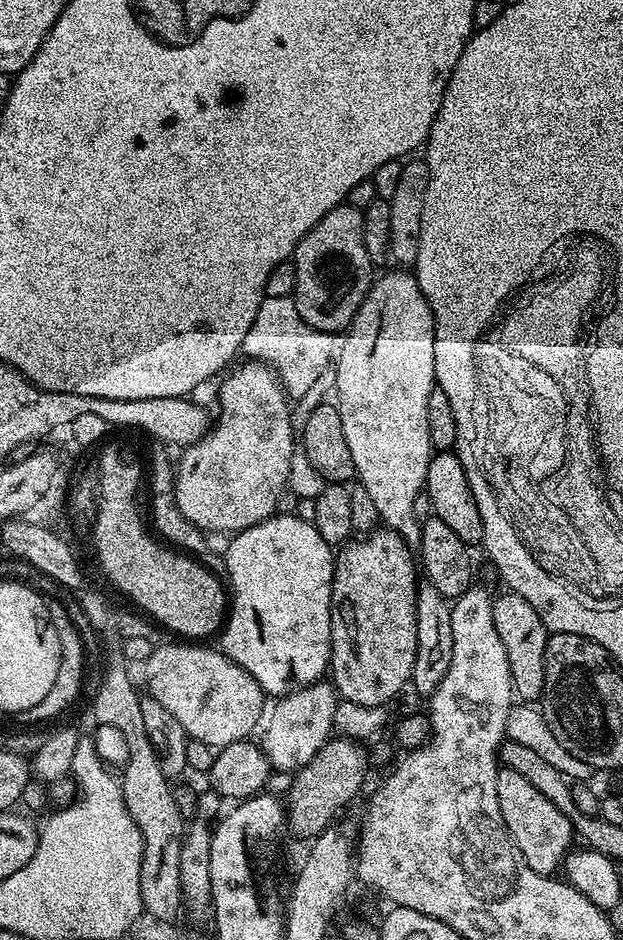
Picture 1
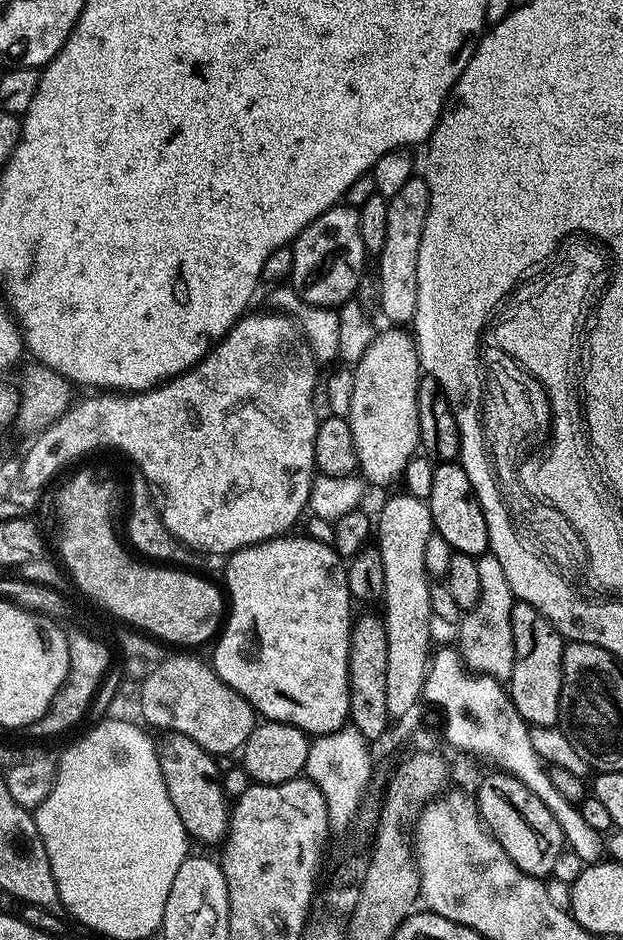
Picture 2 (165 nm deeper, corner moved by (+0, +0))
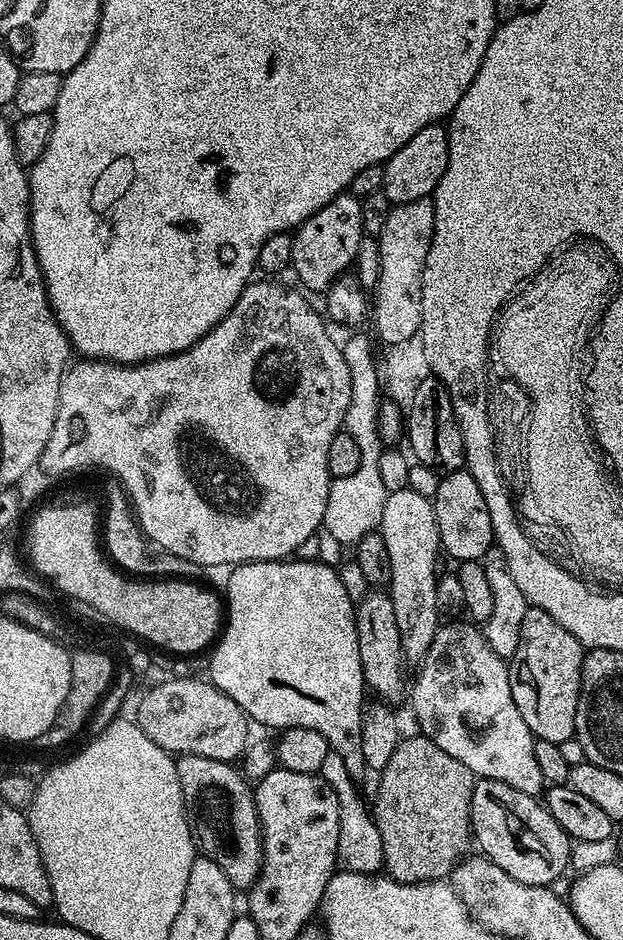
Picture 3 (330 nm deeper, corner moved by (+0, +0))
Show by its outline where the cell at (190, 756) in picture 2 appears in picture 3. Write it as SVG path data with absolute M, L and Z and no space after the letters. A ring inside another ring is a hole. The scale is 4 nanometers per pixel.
M181 755L176 760L176 773L184 799L184 812L197 849L207 859L222 866L233 888L251 888L260 875L260 862L264 859L253 785L245 779L239 767L214 758Z

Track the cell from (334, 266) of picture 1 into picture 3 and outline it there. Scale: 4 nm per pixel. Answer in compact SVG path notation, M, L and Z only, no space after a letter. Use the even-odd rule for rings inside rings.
M351 194L335 196L322 210L300 223L292 236L291 271L309 293L324 294L333 283L355 265L359 243L366 237L362 226L360 200Z

